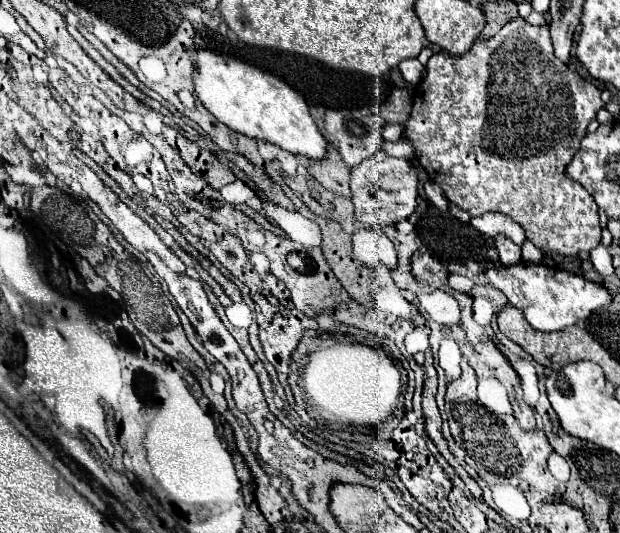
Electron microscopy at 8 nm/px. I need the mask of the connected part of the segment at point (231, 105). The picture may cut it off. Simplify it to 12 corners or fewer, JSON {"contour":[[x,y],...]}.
{"contour":[[198,49],[194,85],[230,129],[306,159],[328,141],[282,79]]}

